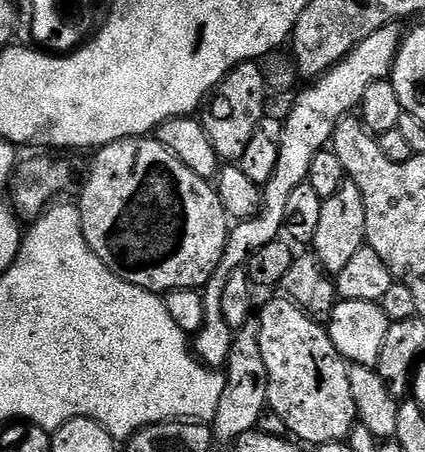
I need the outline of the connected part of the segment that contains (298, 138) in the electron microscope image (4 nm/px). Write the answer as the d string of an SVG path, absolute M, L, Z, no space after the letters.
M389 22L386 26L377 28L377 32L365 36L365 40L353 47L347 57L342 58L336 66L320 74L310 84L304 85L307 87L294 95L295 103L292 104L291 111L285 114L281 132L281 153L277 156L277 164L267 185L261 190L259 213L251 218L236 221L230 227L225 252L213 276L209 276L206 286L201 290L205 304L205 324L199 329L199 333L194 335L193 349L196 358L204 366L223 368L227 364L233 332L229 324L225 324L225 316L221 316L221 295L225 292L225 283L229 281L229 276L234 270L244 269L253 252L257 252L257 248L265 248L265 244L276 241L283 234L285 207L289 204L293 188L307 180L309 168L313 165L313 156L330 147L331 137L339 121L358 111L369 84L390 79L391 69L404 37L404 27L397 22Z

